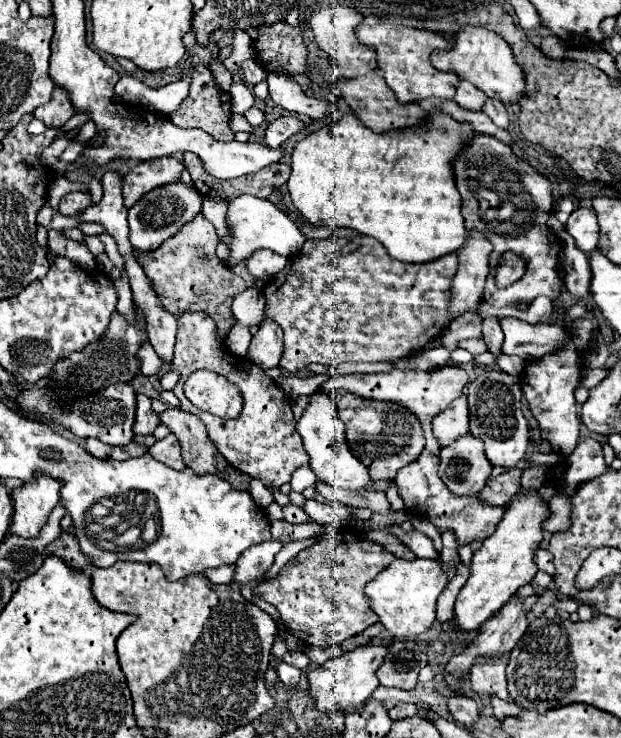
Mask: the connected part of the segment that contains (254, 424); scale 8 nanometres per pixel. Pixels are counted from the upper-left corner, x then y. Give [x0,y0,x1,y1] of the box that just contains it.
[171,312,307,488]

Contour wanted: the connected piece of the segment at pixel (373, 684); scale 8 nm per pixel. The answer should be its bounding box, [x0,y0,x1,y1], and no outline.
[307,644,387,712]

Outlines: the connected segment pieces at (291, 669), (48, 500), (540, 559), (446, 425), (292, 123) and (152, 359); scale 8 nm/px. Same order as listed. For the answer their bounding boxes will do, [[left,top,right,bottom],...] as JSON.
[[277,662,301,686],[9,472,61,538],[537,548,555,576],[433,396,469,448],[265,116,305,148],[137,342,161,376]]

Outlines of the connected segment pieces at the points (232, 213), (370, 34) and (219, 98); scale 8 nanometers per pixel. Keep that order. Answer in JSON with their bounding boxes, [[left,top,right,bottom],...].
[[225,194,305,268],[357,22,459,104],[171,64,233,142]]

